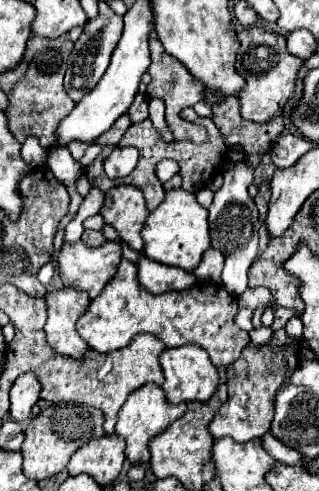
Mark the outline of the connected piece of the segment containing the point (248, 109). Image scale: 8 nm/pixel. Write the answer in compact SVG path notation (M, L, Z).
M258 25L242 29L238 33L238 41L240 41L240 49L236 53L234 65L236 65L236 71L246 79L246 85L238 93L240 115L244 119L264 123L272 119L278 111L282 111L288 99L294 95L302 59L286 51L286 37Z

